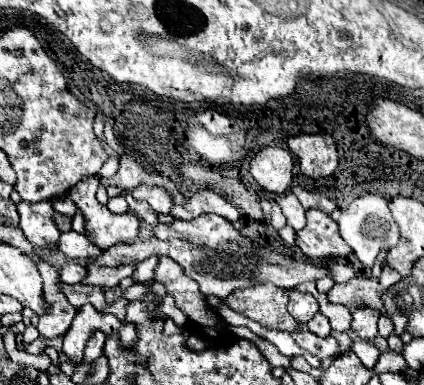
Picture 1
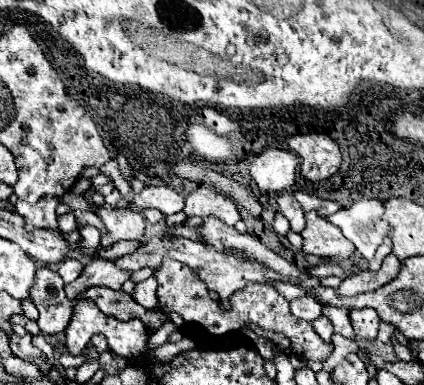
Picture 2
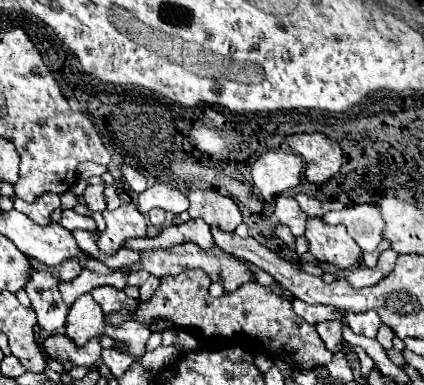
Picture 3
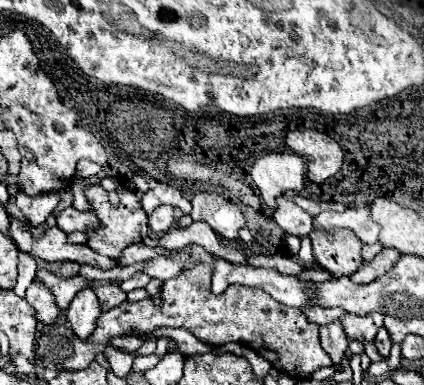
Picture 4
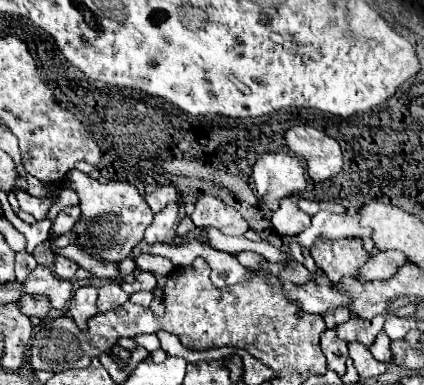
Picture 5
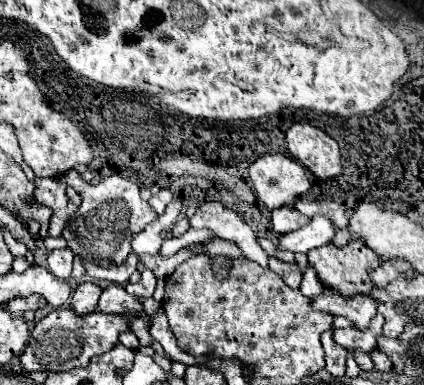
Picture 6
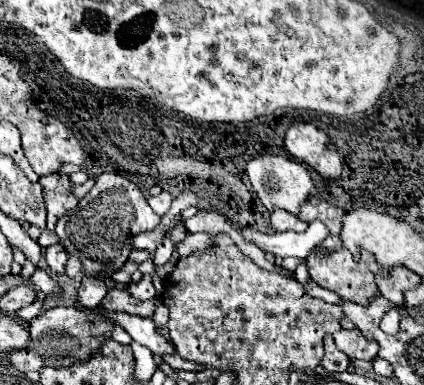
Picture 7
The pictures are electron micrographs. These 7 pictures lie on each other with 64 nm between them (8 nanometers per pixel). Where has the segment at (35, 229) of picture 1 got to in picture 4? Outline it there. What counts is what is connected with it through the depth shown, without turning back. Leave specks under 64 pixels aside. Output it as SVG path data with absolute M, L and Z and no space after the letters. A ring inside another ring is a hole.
M24 192L16 194L16 206L28 216L30 224L44 224L50 212L56 208L60 196L58 192L44 192L40 196L24 196Z

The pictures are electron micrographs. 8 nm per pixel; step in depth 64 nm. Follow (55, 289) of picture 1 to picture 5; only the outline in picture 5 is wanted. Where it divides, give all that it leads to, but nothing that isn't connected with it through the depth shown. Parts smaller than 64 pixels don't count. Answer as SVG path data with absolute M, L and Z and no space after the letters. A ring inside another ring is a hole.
M26 294L26 296L22 296L18 300L18 308L26 316L42 318L42 316L46 316L50 312L50 302L48 302L46 296L30 296L30 294Z

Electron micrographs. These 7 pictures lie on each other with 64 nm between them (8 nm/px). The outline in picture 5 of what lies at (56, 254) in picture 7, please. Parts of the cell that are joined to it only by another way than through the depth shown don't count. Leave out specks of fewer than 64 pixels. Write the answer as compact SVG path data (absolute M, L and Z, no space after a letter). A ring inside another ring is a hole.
M54 256L54 266L56 266L56 276L60 276L64 280L72 280L78 270L78 264L64 256Z

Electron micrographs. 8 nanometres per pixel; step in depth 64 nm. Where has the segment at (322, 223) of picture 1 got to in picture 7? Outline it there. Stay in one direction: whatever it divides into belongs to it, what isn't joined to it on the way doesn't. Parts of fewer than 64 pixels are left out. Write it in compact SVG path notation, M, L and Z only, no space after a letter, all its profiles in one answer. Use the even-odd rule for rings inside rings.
M346 248L334 250L334 252L330 250L326 256L322 256L320 252L314 250L314 252L308 256L306 266L308 266L310 278L312 278L318 286L328 288L328 290L340 294L344 300L358 302L358 304L370 304L370 298L378 296L378 286L376 286L376 282L374 282L376 276L388 276L388 270L380 268L380 266L372 260L372 256L370 256L368 252L362 252L360 262L354 262L354 260L352 260L352 254L350 254Z

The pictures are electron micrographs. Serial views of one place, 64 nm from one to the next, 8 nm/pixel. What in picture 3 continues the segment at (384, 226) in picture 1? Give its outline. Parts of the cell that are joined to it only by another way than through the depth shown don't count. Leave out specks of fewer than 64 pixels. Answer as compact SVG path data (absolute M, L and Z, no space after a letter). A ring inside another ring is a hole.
M358 204L358 206L344 208L340 212L332 210L326 212L322 220L326 224L344 224L348 228L348 234L358 242L358 246L364 252L376 250L376 246L382 240L384 222L374 204Z

